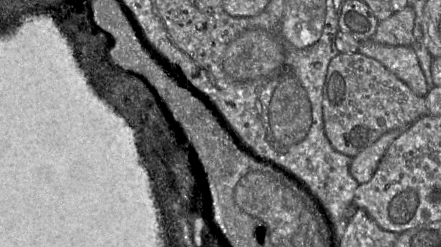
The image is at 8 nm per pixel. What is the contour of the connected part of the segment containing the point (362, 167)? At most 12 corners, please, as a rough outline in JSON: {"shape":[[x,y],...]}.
{"shape":[[386,132],[352,157],[349,172],[358,184],[370,181],[388,147],[403,133]]}

